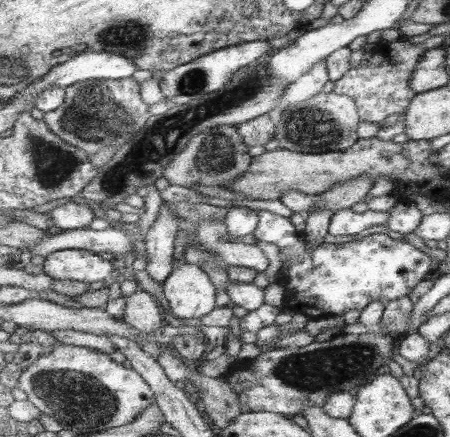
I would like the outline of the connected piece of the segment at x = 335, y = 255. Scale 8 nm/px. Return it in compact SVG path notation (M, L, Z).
M260 210L260 221L257 231L253 235L260 241L274 243L280 249L282 263L288 262L286 286L284 295L285 309L291 309L298 313L307 313L311 319L319 320L338 316L347 311L362 311L372 302L377 300L396 300L410 293L420 281L424 280L424 275L433 273L430 265L430 255L416 249L404 240L392 239L390 235L384 233L374 233L364 236L359 240L351 240L345 243L323 243L316 249L307 246L305 238L300 239L300 232L294 230L294 225L288 217L283 217L270 211Z

